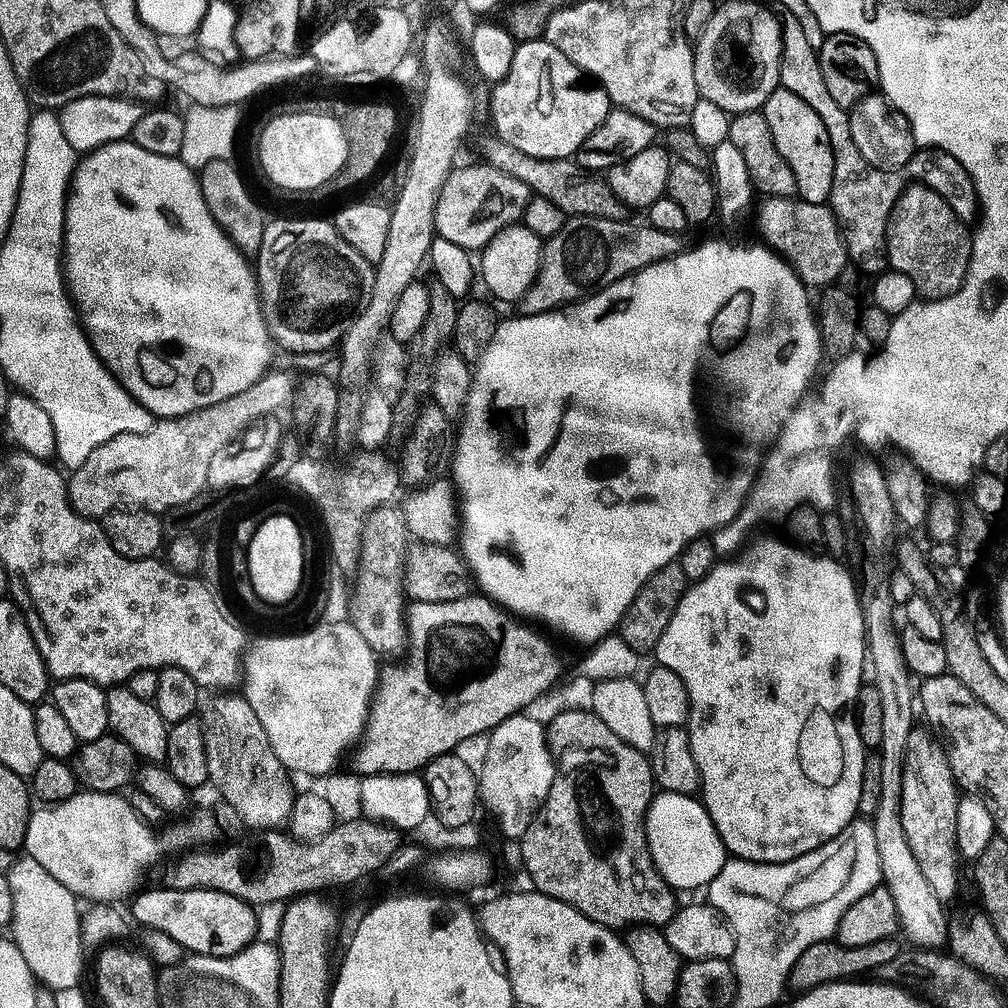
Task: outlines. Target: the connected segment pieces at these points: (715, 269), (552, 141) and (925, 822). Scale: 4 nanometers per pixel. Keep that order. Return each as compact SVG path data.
M708 240L705 244L690 249L689 252L688 249L681 251L680 255L666 262L658 262L638 274L627 276L622 282L610 286L605 292L591 296L588 300L581 300L579 304L573 304L558 312L547 312L541 316L521 315L520 320L506 321L505 319L500 322L493 344L475 369L472 393L468 399L468 407L464 410L462 423L458 428L454 455L450 461L453 476L451 479L454 481L454 488L458 493L459 503L462 505L462 531L458 536L458 548L462 553L464 563L468 566L468 571L472 573L475 587L493 603L511 612L513 616L523 618L528 622L541 620L542 623L549 624L554 631L569 636L576 644L591 646L613 635L624 621L626 610L634 602L634 598L638 598L638 590L642 590L642 586L651 576L658 574L662 566L677 563L684 553L684 548L690 546L690 542L711 537L740 517L740 512L743 511L749 494L756 487L756 480L760 476L761 468L764 467L764 461L768 459L768 453L775 448L777 440L783 435L788 423L805 403L804 395L811 390L816 375L818 375L818 380L821 375L820 363L826 360L818 312L814 307L813 297L811 300L808 295L810 295L808 285L801 282L800 276L790 267L787 260L763 243L748 245L731 244L728 240Z
M543 38L523 41L517 47L510 74L491 91L495 135L530 158L572 160L614 111L603 88L589 82L558 46Z
M913 730L910 734L908 749L904 758L904 781L902 782L902 830L906 832L906 842L910 844L910 854L914 854L923 877L930 884L930 890L938 894L940 903L948 906L958 892L960 882L959 866L962 857L956 848L956 835L958 834L958 806L962 793L956 783L948 755L944 753L944 746L931 731Z

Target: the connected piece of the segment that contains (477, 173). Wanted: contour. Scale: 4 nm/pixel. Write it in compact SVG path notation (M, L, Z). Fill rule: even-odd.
M489 164L453 169L447 186L440 195L436 208L436 232L439 239L468 252L478 254L488 248L490 242L508 228L519 225L534 199L532 191L524 182L502 174ZM494 196L494 200L491 200Z

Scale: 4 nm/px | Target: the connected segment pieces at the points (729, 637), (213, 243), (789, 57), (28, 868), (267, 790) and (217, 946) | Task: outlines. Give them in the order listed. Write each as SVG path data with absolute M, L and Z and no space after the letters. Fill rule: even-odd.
M768 540L765 544L758 545L752 556L745 560L736 561L736 558L732 558L727 562L717 563L716 569L709 576L695 581L689 587L654 653L655 663L666 670L674 670L674 674L678 674L682 682L686 682L686 690L690 694L692 714L686 727L694 750L694 762L698 762L698 770L704 779L704 808L710 814L729 857L759 864L785 864L797 860L802 854L810 854L826 842L838 838L842 830L849 828L860 811L866 759L866 749L860 732L856 729L854 715L860 690L866 684L864 668L866 672L868 650L861 589L852 581L851 574L840 565L843 563L839 559L813 554L799 546L788 544L783 544L780 540ZM749 590L760 591L765 596L766 606L761 612L756 612L747 605L742 594Z
M131 142L107 144L96 152L89 152L79 161L71 189L68 193L66 226L64 227L64 259L66 279L70 285L72 299L79 311L84 331L98 358L116 377L116 381L133 396L137 402L160 420L178 419L192 415L207 407L218 406L236 394L249 390L267 375L272 364L274 337L262 303L262 293L256 273L249 257L237 248L229 236L214 222L206 198L202 198L197 173L187 167L179 158L158 158L142 150L142 146Z
M785 15L783 19L784 57L781 60L781 85L786 90L790 90L790 94L798 94L798 98L802 98L802 102L806 102L806 106L812 107L814 114L818 114L818 118L822 118L823 124L826 125L826 134L830 134L830 146L834 146L834 190L830 207L837 222L844 230L844 241L848 243L849 261L855 267L857 264L870 278L876 278L881 273L889 271L890 268L888 262L888 223L896 208L896 203L900 201L900 195L904 193L906 181L900 177L903 175L899 171L876 168L870 162L866 162L866 158L862 158L862 150L858 150L858 146L854 146L852 118L849 109L834 102L833 95L830 94L829 87L826 86L818 49L810 46L810 41L802 31L802 22L798 22L798 18Z
M21 858L6 872L12 895L14 939L32 975L45 989L63 994L77 987L80 980L81 919L77 896L66 890L53 875L29 858Z
M220 694L216 701L212 704L212 709L208 712L208 717L203 717L204 733L206 734L206 758L208 759L208 779L211 787L216 787L218 791L224 795L224 800L240 815L240 820L244 824L249 824L252 828L264 828L263 830L280 830L291 821L292 808L296 805L297 793L292 792L292 784L288 769L282 766L282 762L274 754L274 750L270 746L270 742L266 738L266 730L262 730L262 726L258 722L258 714L254 714L254 706L250 706L250 702L243 695L232 696L236 694Z
M163 886L141 891L131 901L132 916L141 924L141 929L161 931L174 938L193 956L232 957L244 952L257 941L257 912L246 901L230 894L210 889L170 889Z

